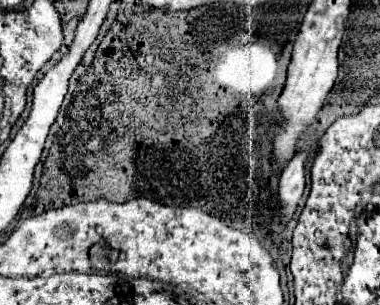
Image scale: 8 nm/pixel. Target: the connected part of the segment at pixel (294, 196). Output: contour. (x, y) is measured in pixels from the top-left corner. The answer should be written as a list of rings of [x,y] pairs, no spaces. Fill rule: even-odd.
[[[308,146],[300,148],[280,176],[278,196],[280,196],[280,202],[282,202],[284,220],[292,218],[292,214],[294,214],[294,210],[296,210],[300,198],[302,198],[302,192],[304,192],[304,162],[306,162],[308,156],[310,156],[310,148]]]

